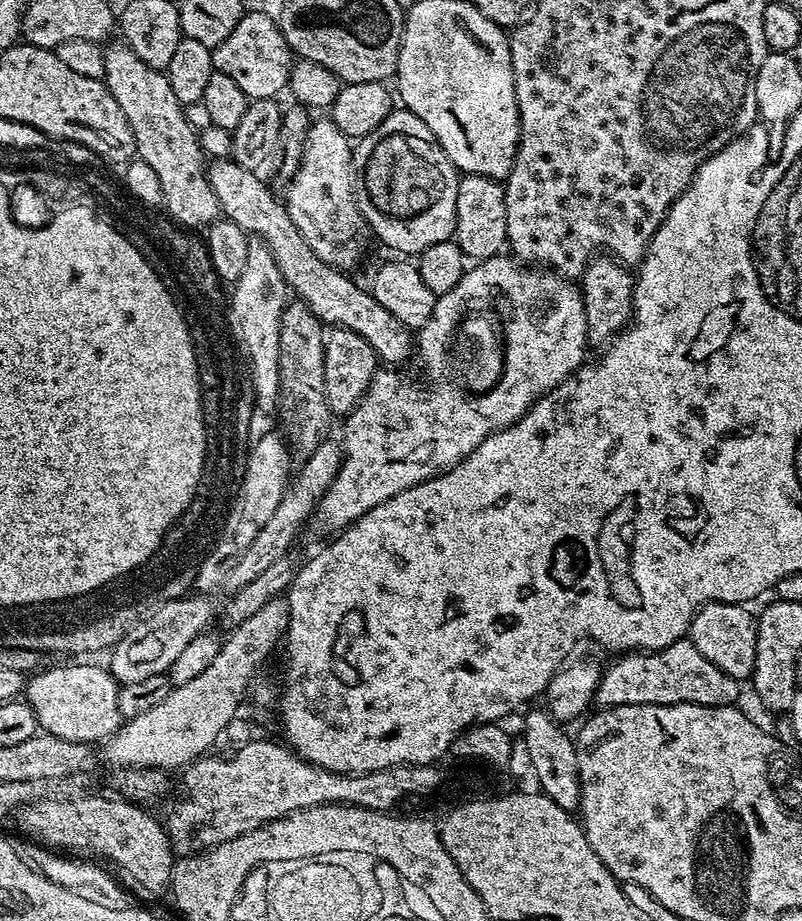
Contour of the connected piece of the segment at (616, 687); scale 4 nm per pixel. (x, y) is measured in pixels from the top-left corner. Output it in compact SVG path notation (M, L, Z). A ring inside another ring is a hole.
M685 638L657 652L639 650L621 655L612 665L603 669L594 700L601 709L617 708L627 704L701 704L717 708L735 705L740 696L741 681L722 674L714 662L698 654L698 646Z

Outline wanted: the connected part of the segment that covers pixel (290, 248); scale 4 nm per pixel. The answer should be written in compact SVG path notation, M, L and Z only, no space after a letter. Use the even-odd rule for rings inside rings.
M231 158L213 159L207 165L208 185L218 198L223 219L234 222L249 237L261 240L274 256L285 285L297 292L306 307L328 326L362 334L385 365L400 366L414 352L413 333L390 310L385 310L367 287L359 288L339 268L332 268L310 250L306 238L294 226L287 207L278 201L251 168L238 166ZM277 200L277 202L276 202Z

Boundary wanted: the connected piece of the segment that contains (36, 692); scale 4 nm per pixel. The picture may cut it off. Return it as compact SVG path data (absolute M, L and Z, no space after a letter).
M84 662L68 663L72 664L61 663L55 668L46 668L35 673L26 684L26 702L34 710L37 725L47 735L96 746L99 740L107 741L111 738L122 723L118 710L119 687L107 667L99 668L96 664L80 664Z

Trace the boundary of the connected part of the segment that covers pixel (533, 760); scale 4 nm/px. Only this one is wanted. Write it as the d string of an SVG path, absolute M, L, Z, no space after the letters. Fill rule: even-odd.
M529 707L523 713L525 732L522 737L528 764L536 775L539 791L543 792L567 812L575 813L580 806L580 779L578 778L578 754L576 742L571 735L564 733L565 725L560 723L543 707Z

